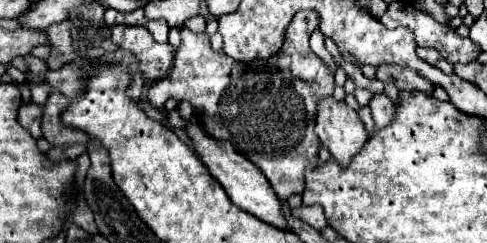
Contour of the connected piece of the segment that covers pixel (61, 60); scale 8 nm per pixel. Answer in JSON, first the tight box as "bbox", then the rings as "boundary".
{"bbox":[46,22,74,70],"boundary":[[[60,22],[60,24],[52,24],[46,28],[46,34],[50,38],[50,56],[48,56],[48,68],[50,70],[58,70],[64,64],[74,60],[74,50],[72,50],[72,36],[70,36],[70,28],[72,22]]]}

